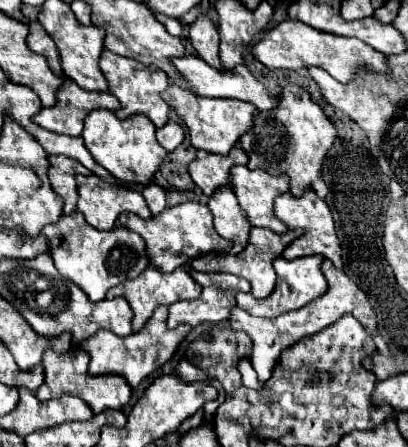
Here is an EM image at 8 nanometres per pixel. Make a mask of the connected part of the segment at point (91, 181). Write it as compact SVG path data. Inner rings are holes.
M76 175L78 183L78 211L84 213L88 225L100 231L114 227L120 213L136 213L142 219L150 219L150 209L136 189L126 189L100 179L98 175Z

